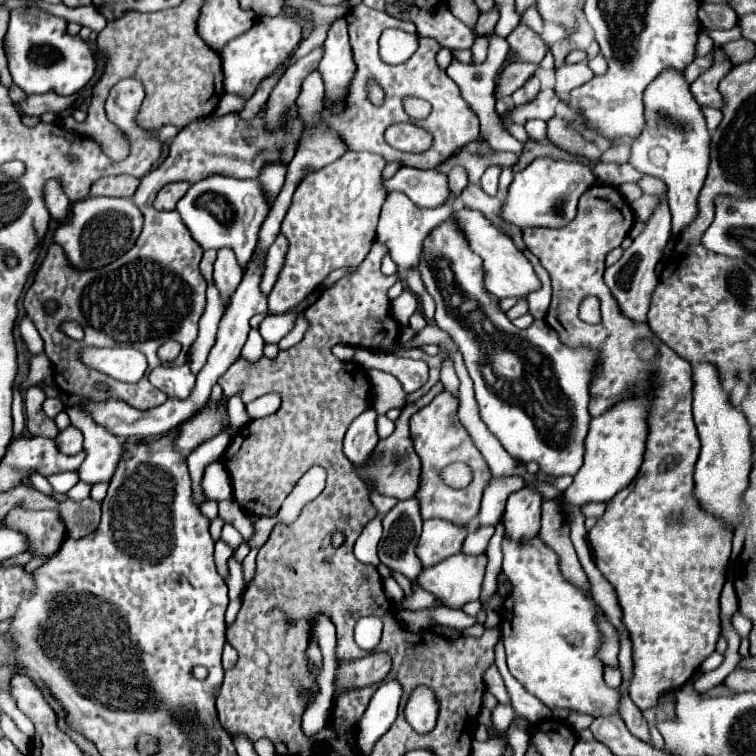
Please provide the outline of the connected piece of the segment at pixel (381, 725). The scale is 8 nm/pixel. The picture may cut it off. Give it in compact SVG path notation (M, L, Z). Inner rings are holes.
M383 682L379 690L373 694L359 726L357 726L357 736L359 736L359 750L363 754L369 754L375 740L389 730L389 726L397 718L397 708L399 708L399 698L401 698L401 684L397 682Z

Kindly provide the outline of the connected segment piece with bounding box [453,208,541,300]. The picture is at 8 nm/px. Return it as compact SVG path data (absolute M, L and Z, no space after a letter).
M463 208L453 214L457 222L461 224L463 232L467 234L467 240L473 248L483 258L483 270L485 270L485 286L491 294L495 294L499 300L501 298L525 298L529 292L539 290L541 282L529 264L529 260L523 256L523 252L511 242L509 236L505 236L499 228L495 228L481 212Z

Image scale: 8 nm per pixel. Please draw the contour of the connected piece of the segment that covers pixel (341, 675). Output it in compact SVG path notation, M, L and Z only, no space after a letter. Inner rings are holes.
M384 652L370 653L357 662L339 664L335 672L335 696L337 692L345 692L349 688L363 688L375 682L383 682L389 670L391 656Z

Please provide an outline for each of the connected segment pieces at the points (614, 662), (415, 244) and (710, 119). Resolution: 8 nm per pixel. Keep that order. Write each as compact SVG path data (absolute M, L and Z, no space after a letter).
M601 612L599 614L599 628L601 628L601 634L603 634L603 646L601 646L601 660L607 664L607 666L619 666L619 660L617 660L617 654L619 654L619 640L617 640L617 632L615 628L607 622L605 614Z
M455 166L448 174L448 182L449 198L443 205L437 208L419 208L403 192L387 192L387 198L385 198L383 208L381 208L379 226L377 226L377 240L383 242L389 248L389 256L399 266L399 274L403 274L409 268L417 266L417 260L419 260L419 254L421 254L421 240L425 240L425 236L437 224L441 224L445 218L449 218L453 214L455 200L459 198L461 190L467 186L467 174L465 174L465 170L459 168L459 166Z
M703 108L703 112L705 112L707 128L709 128L709 132L713 132L713 130L719 126L719 122L721 122L723 114L721 114L721 110L715 110L715 108Z

